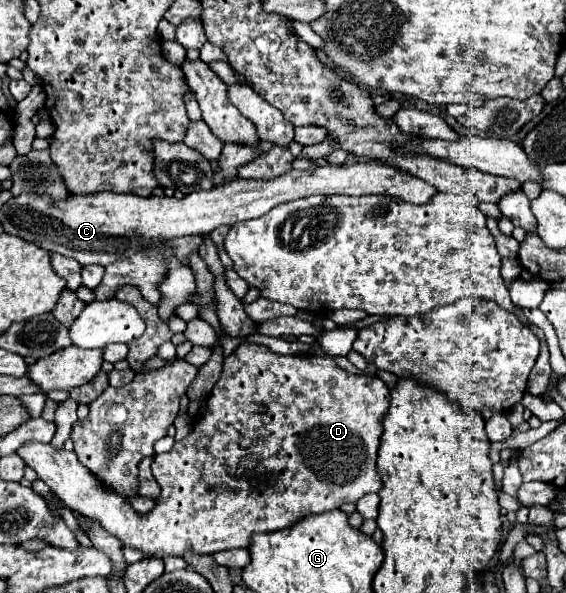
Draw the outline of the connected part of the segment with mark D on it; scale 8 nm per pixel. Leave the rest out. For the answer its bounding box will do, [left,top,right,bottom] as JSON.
[16,342,390,558]

